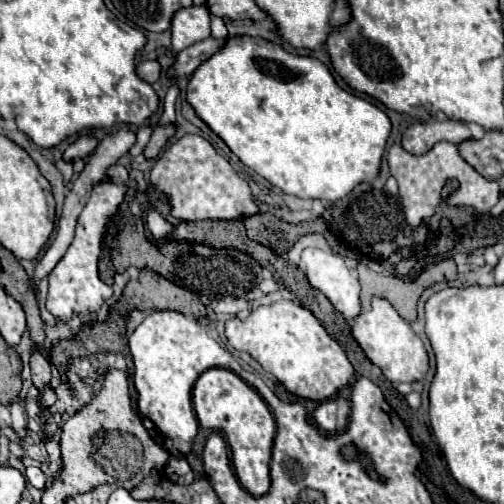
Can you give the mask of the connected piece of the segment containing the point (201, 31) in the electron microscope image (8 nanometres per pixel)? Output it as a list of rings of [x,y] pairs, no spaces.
[[[189,7],[175,13],[171,23],[173,49],[183,51],[211,35],[211,19],[207,7]]]

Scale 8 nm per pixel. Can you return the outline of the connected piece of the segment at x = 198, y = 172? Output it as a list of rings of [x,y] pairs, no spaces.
[[[185,135],[175,141],[155,163],[150,172],[151,184],[169,195],[171,217],[183,221],[201,219],[243,219],[255,215],[259,209],[253,201],[247,181],[213,149],[201,135]]]

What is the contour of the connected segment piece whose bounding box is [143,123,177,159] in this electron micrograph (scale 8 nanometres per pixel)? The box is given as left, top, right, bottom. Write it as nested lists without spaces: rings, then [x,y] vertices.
[[[177,123],[161,125],[159,129],[155,129],[153,135],[151,135],[151,139],[149,139],[149,143],[147,143],[147,147],[143,149],[145,157],[147,157],[147,159],[159,157],[161,151],[163,151],[163,147],[165,147],[165,143],[175,135],[175,131],[177,131]]]

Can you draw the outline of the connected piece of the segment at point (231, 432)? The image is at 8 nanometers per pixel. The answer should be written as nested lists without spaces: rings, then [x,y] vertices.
[[[207,369],[193,387],[193,409],[203,429],[221,431],[225,435],[239,483],[255,497],[265,495],[269,491],[269,461],[277,427],[259,393],[229,369]]]

